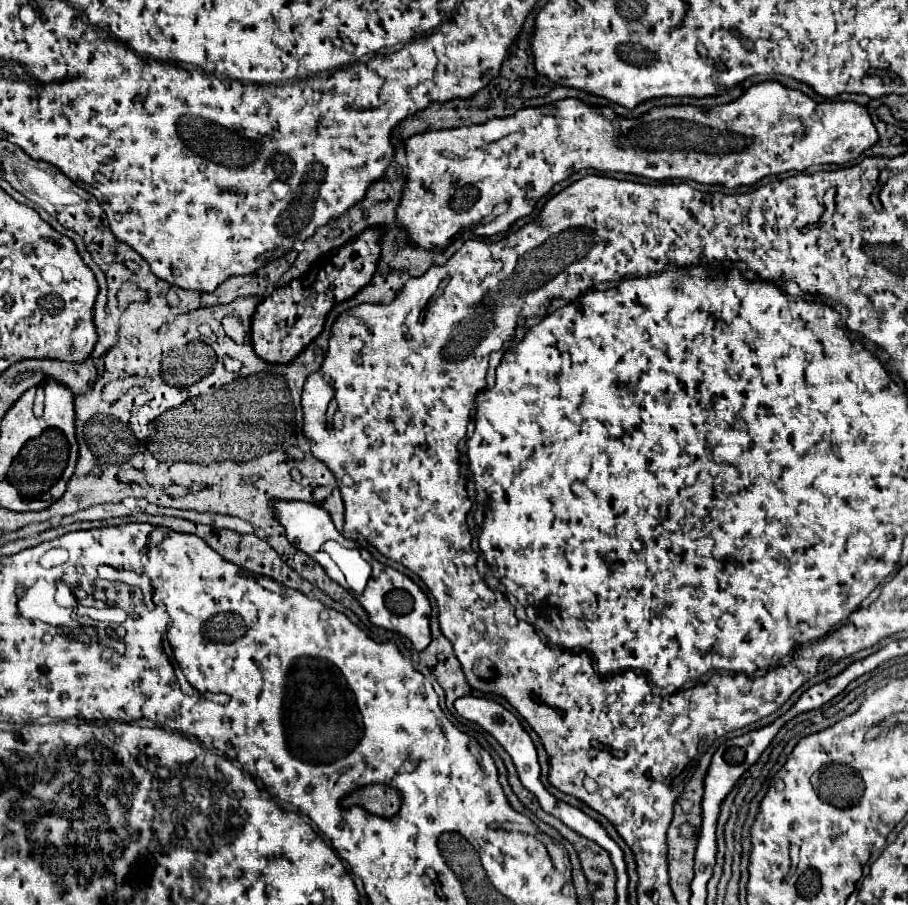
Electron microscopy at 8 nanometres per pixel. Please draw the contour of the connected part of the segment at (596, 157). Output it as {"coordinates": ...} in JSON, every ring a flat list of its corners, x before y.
{"coordinates":[[764,81,764,83,756,83,752,85,742,97,738,97,732,103,726,105,716,105,716,107,696,107,696,105,662,105,662,107,652,107,650,111,646,111,644,115,636,117,636,119,626,119,620,117,618,113,614,113,612,107,598,107,598,105,584,105,580,99,568,97,568,99,560,99,556,103,544,105,544,107,526,107,516,111,510,117,502,117,502,119,490,119,482,125,470,125,470,127,456,127,456,129,442,129,442,131,426,131,420,135,412,135,410,139,406,139,406,155,408,155,408,183,400,201,400,207,396,209,396,221,402,223,410,235,410,239,414,243,418,243,424,249,432,249,432,247,440,247,446,249,448,243,460,235,462,231,472,231,478,237,492,237,496,233,504,233,508,231,508,227,524,217,530,215,534,209,534,203,544,197,556,183,568,179,570,175,574,175,580,169,596,169,602,173,632,173,632,175,640,175,640,177,648,177,648,179,692,179,698,183,722,183,726,187,738,187,738,185,752,185,768,175,780,175,786,171,804,171,808,167,814,165,824,165,824,163,834,163,834,165,842,165,848,163,852,159,856,159,860,153,864,153,866,149,870,149,874,143,878,141,878,133,874,123,870,121,870,115,866,113,864,107,850,103,850,101,824,101,824,103,816,103,812,101,808,95,804,95,802,91,796,89,788,89,778,81]]}

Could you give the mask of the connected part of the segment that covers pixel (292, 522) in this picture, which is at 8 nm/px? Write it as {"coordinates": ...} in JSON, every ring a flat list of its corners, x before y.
{"coordinates":[[274,499,272,501,272,509,274,509,274,519,286,529,286,537,290,539,290,543,296,545,300,551,304,551,306,555,310,555,314,561,318,561,324,567,324,571,328,573,330,579,334,579,336,583,346,587,346,579,344,579,342,571,336,567,336,563,330,559,330,555,320,549,322,543,328,541,328,539,344,541,342,535,336,531,330,515,320,505,308,503,308,501,282,501,282,499]]}

